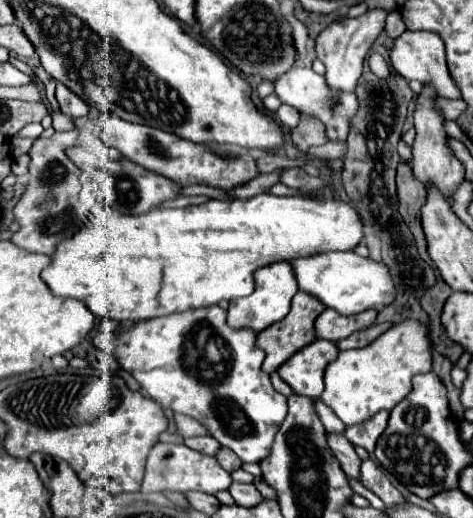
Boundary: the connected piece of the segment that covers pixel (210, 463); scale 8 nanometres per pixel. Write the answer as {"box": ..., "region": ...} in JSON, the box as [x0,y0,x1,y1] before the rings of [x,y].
{"box":[143,443,233,493],"region":[[[157,443],[149,457],[147,457],[147,471],[145,471],[145,479],[143,479],[143,493],[149,491],[179,491],[179,493],[187,493],[187,491],[203,491],[203,493],[219,493],[219,491],[227,491],[231,487],[233,479],[231,475],[217,463],[215,457],[197,453],[193,449],[189,449],[187,445],[173,445],[173,443]]]}

